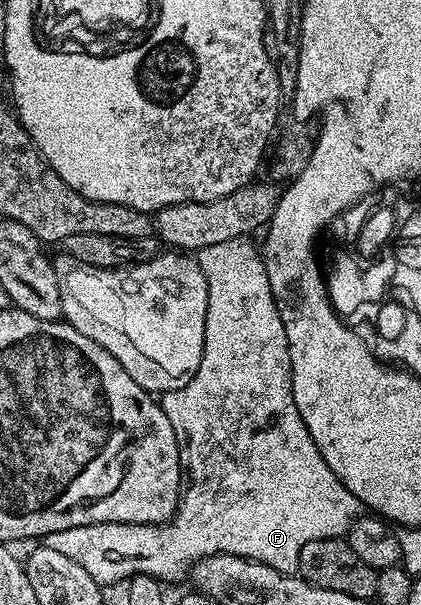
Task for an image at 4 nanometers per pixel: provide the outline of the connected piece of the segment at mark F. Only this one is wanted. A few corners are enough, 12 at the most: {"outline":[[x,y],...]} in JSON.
{"outline":[[248,237],[198,253],[202,363],[159,398],[186,478],[162,525],[54,531],[101,583],[219,553],[299,570],[360,500],[292,390]]}

